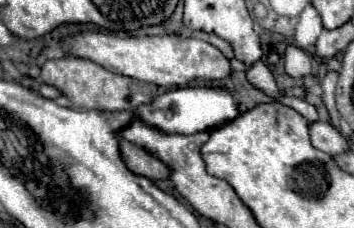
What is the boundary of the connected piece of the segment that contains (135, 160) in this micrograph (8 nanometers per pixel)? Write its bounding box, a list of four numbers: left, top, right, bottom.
[119,141,171,181]

